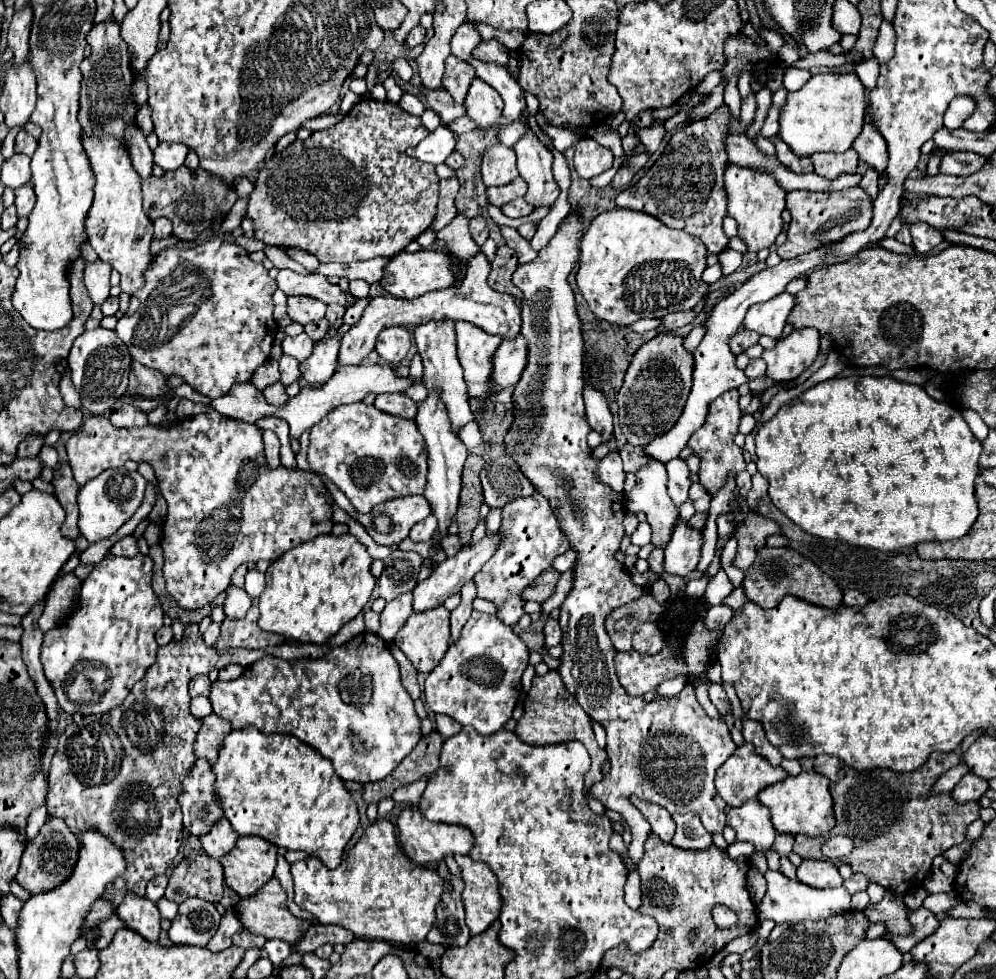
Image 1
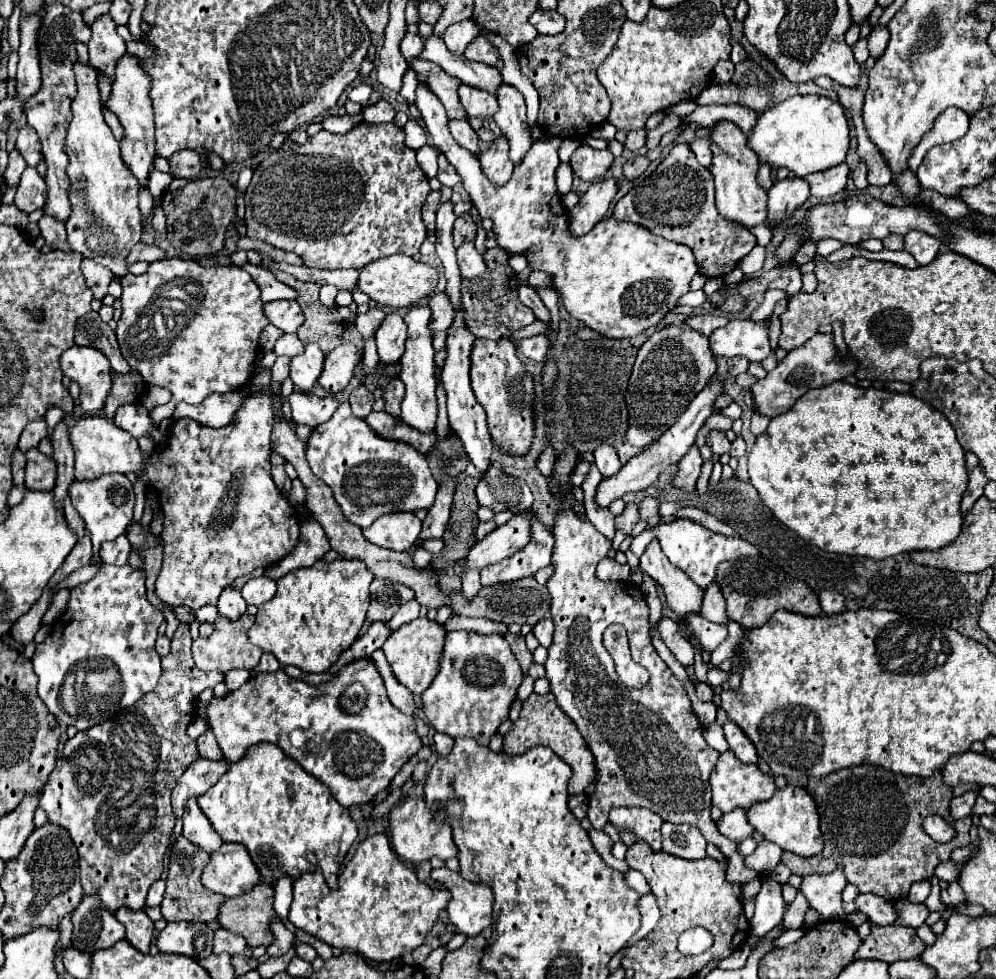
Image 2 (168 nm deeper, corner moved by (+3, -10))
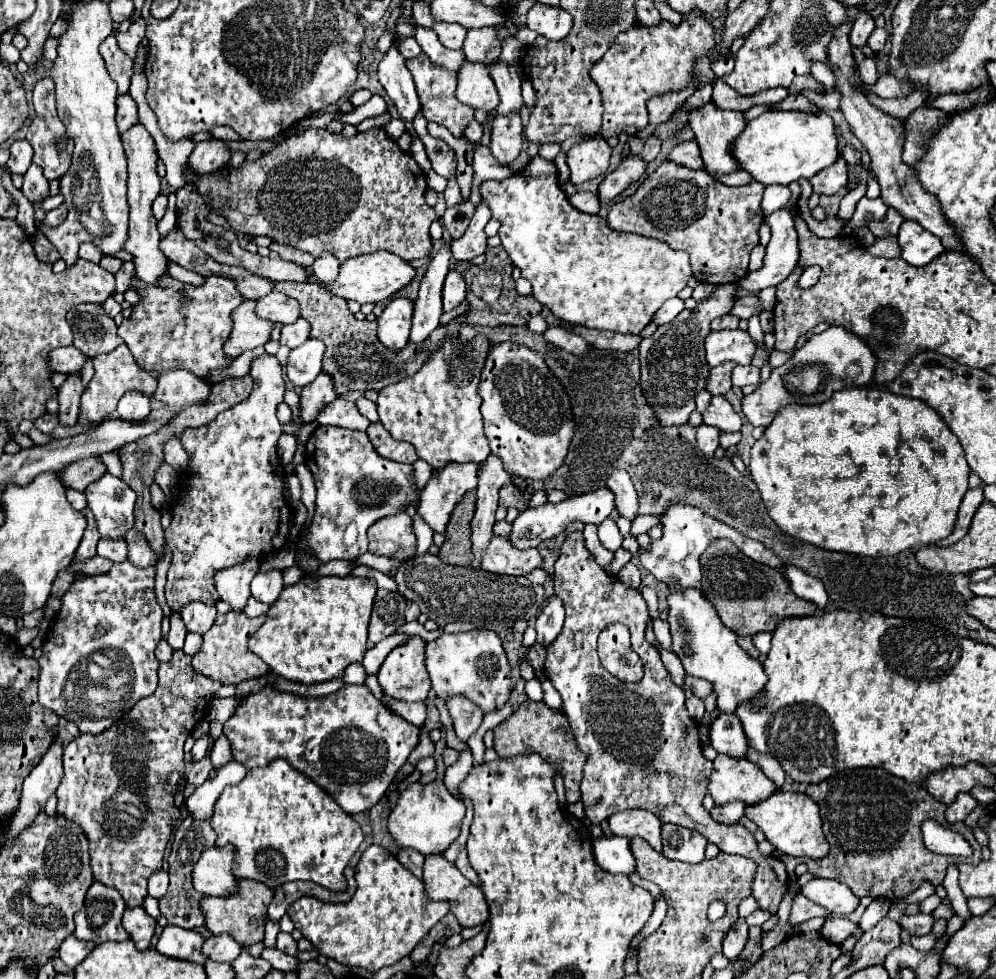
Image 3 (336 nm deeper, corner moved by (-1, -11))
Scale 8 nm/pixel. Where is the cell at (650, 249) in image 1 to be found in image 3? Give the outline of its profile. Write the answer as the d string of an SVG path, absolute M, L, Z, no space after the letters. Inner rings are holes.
M536 154L524 170L516 172L516 176L508 176L504 182L486 180L480 184L480 196L488 204L492 218L502 222L498 232L502 246L514 266L522 270L522 278L530 280L534 298L564 322L620 334L640 334L652 322L652 316L662 308L662 304L676 298L692 278L690 256L686 252L668 248L662 240L632 232L616 232L608 228L606 218L600 214L576 210L558 184L558 168L554 160L544 160Z

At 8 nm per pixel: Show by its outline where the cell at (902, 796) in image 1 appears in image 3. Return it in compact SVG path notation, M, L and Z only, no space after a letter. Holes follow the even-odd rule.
M854 768L838 772L820 784L810 784L806 794L820 806L830 852L820 860L780 856L790 878L794 878L796 864L804 862L810 874L816 878L834 878L850 886L858 898L904 898L924 880L930 880L934 886L938 886L946 876L948 862L962 864L964 860L956 856L934 854L924 846L920 824L928 818L938 820L946 828L958 830L974 850L968 858L968 864L980 862L980 844L976 842L973 832L964 822L950 824L944 816L948 806L932 800L932 796L928 796L924 790L924 784L908 784L906 780L900 780L882 768Z

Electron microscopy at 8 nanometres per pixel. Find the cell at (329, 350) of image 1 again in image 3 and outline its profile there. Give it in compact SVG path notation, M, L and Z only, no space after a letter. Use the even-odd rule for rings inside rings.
M314 338L306 340L302 346L290 352L290 358L286 364L286 376L294 382L294 386L304 388L320 374L322 356L324 356L324 344Z

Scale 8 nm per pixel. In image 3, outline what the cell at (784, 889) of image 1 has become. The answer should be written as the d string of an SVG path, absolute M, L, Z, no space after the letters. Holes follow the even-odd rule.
M758 908L746 918L746 922L748 922L748 926L762 926L766 920L770 920L770 916L772 916L772 912L764 912Z

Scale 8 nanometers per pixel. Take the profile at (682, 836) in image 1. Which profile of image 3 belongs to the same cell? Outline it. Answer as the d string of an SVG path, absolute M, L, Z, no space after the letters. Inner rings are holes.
M662 824L662 854L670 860L680 860L680 862L702 862L706 844L702 834L692 832L690 828L676 826L676 824Z

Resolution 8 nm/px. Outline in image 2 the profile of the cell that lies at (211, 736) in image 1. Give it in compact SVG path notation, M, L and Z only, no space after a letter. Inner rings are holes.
M210 729L198 737L196 745L198 745L198 755L200 757L204 757L204 759L222 759L222 751L220 751L220 747L216 743L216 737Z

